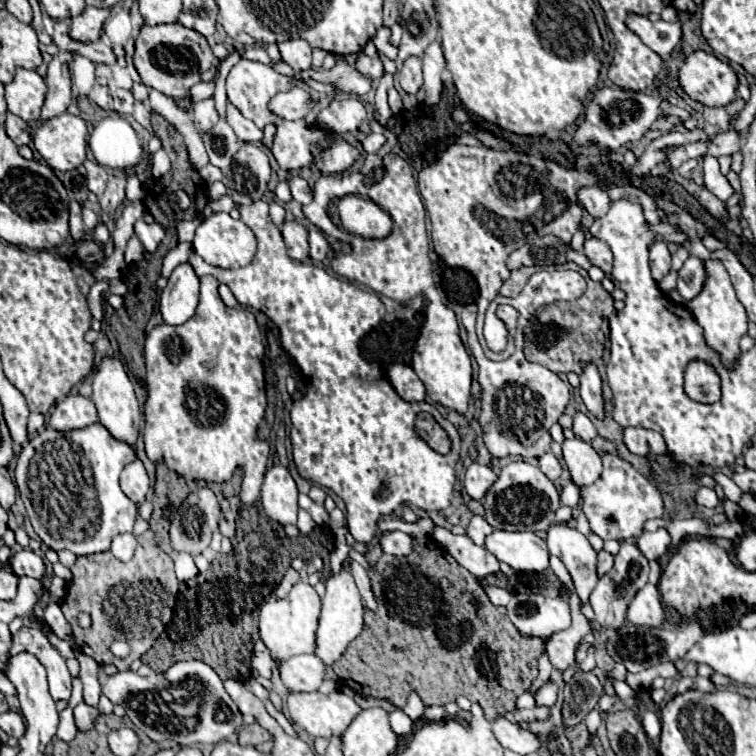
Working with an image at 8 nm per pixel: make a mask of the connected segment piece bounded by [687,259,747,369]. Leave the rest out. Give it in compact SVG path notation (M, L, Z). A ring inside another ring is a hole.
M711 259L705 261L705 267L707 267L707 283L705 283L703 291L687 307L691 309L697 323L703 327L707 345L719 353L721 363L727 369L735 369L737 359L741 355L739 339L747 333L747 313L735 295L735 289L731 285L731 279L729 279L725 267L719 261L711 261Z

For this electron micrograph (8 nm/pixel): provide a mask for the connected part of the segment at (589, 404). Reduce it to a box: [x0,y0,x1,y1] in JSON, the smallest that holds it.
[579,363,605,419]

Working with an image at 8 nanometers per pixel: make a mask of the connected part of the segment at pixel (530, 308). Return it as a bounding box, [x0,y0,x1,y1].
[497,265,585,321]

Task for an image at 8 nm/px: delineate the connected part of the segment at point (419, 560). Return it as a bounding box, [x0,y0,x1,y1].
[333,539,545,721]

